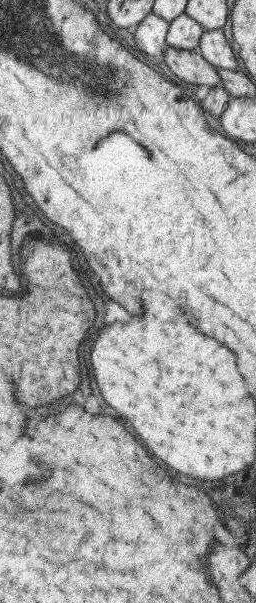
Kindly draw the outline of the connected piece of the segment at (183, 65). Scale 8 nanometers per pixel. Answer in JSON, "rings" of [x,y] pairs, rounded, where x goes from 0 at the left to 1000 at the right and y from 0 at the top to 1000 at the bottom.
{"rings":[[[652,76],[625,98],[711,136],[816,144],[863,136],[844,111],[793,100],[766,83],[699,83]]]}

